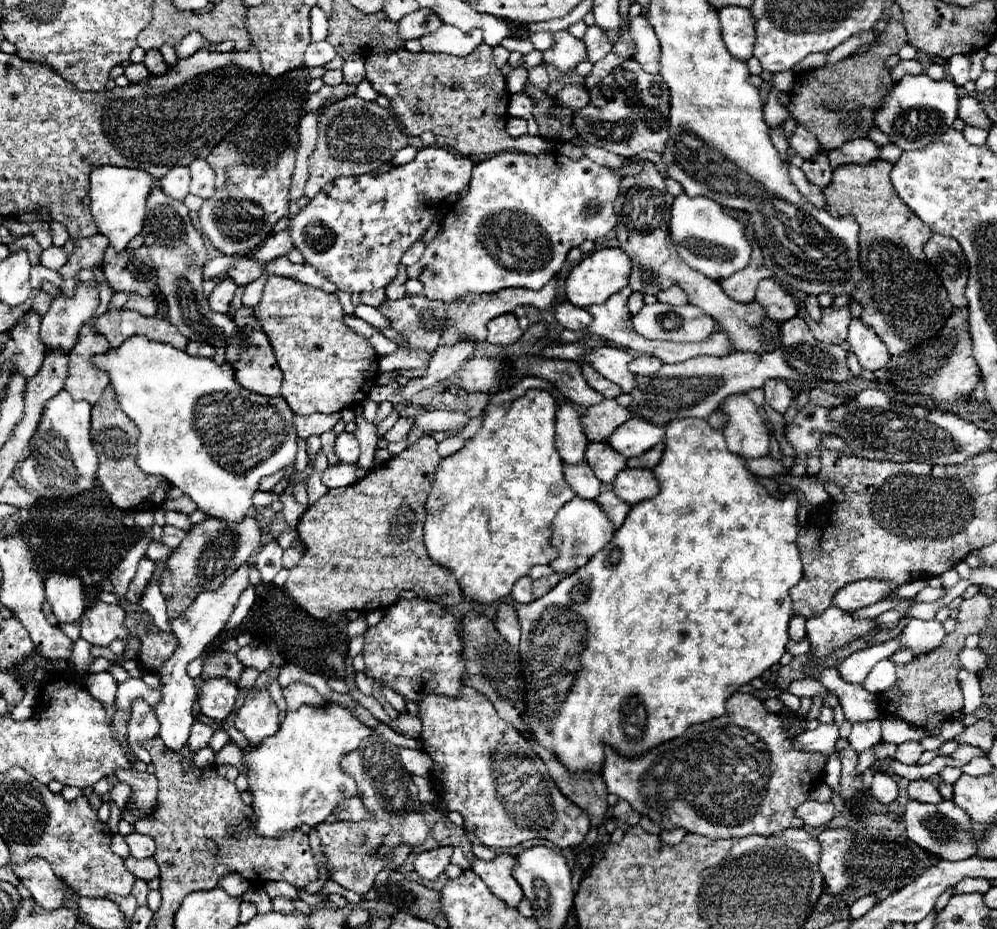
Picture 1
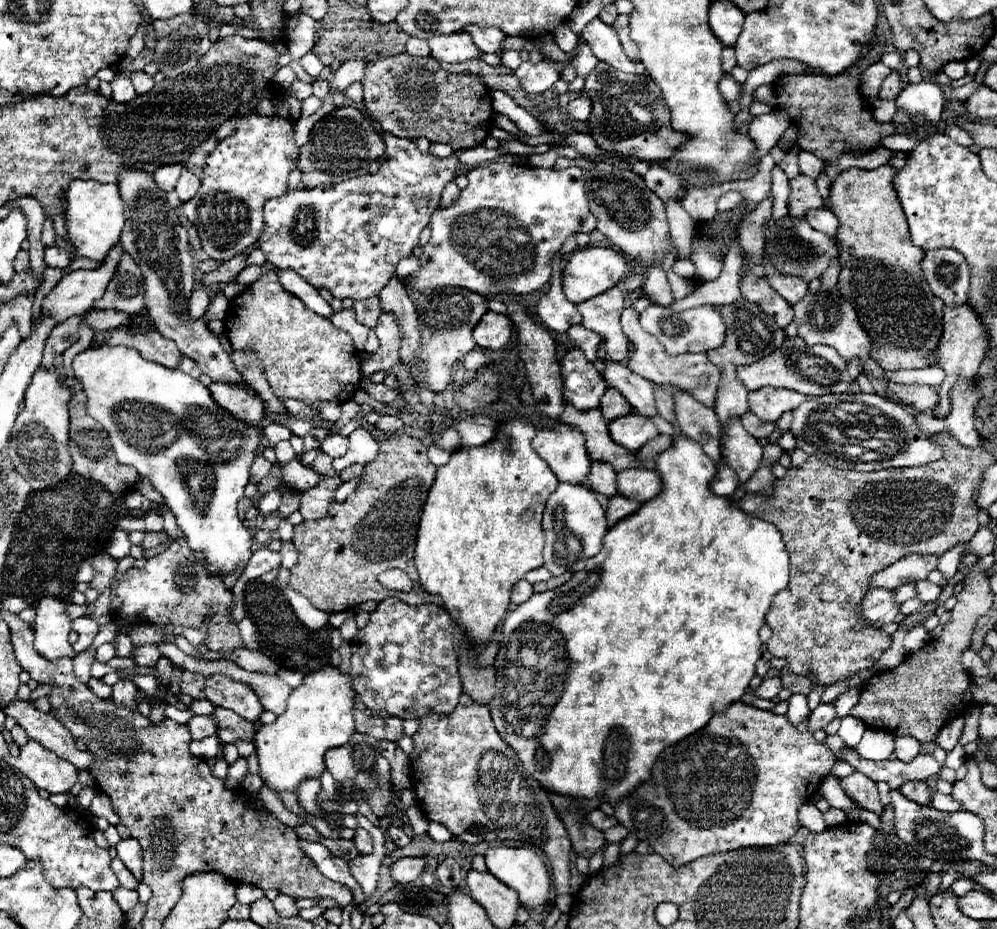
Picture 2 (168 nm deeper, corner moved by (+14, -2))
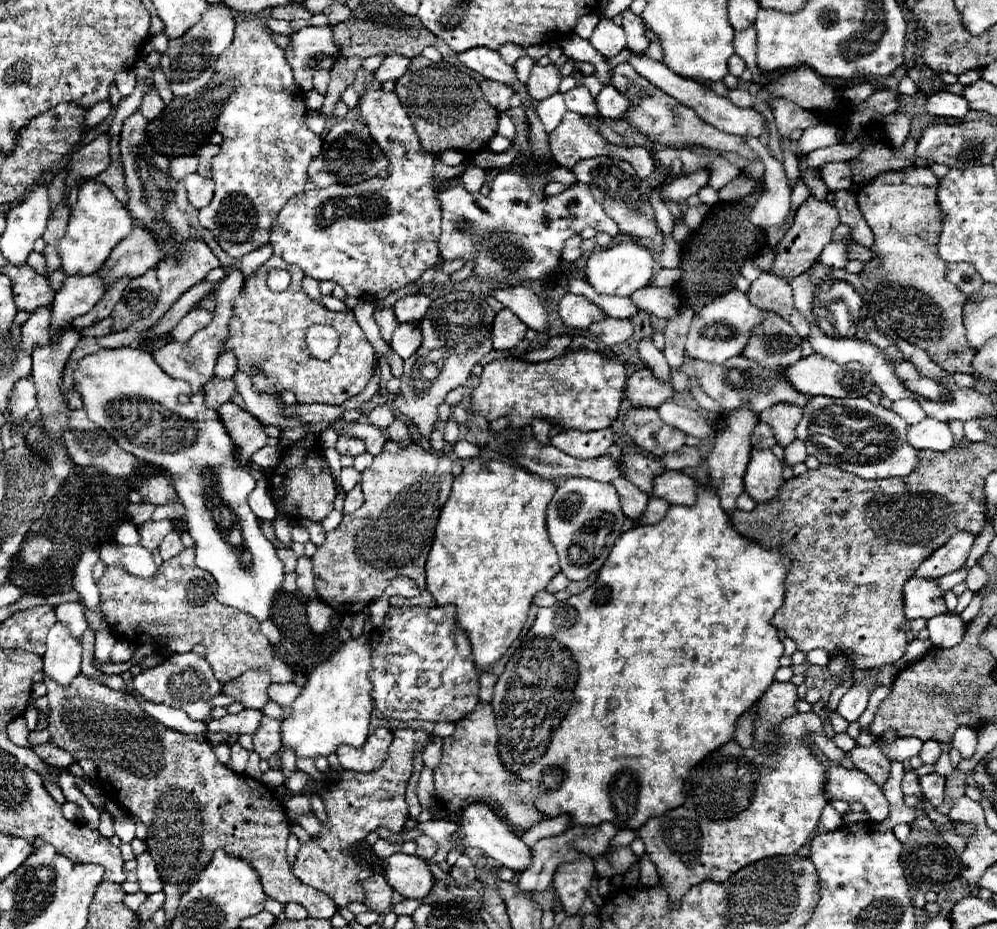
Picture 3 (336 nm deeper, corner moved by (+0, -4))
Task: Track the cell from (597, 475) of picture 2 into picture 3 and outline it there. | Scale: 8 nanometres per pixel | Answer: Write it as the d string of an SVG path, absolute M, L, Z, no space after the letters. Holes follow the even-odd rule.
M617 478L613 480L613 486L617 488L619 492L619 498L621 498L621 506L623 506L623 512L629 520L639 520L643 516L643 510L647 508L647 502L649 502L649 496L645 492L641 492L637 486L633 486L629 480L625 478Z

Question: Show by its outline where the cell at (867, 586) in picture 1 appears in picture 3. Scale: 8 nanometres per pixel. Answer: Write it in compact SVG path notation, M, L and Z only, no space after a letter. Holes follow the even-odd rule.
M959 532L949 538L947 544L943 544L939 550L935 550L915 572L919 578L941 578L953 570L959 570L971 552L971 546L975 542L975 534Z

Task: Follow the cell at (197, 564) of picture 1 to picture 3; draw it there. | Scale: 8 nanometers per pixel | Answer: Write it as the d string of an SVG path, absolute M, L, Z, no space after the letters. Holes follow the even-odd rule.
M193 548L163 562L153 578L137 578L121 568L107 566L99 578L101 610L115 634L135 646L161 646L169 652L189 652L193 646L205 646L205 658L219 682L229 682L245 670L267 670L273 682L293 680L293 670L275 658L269 640L261 634L259 622L249 614L223 606L215 598L215 580L207 570L193 564Z

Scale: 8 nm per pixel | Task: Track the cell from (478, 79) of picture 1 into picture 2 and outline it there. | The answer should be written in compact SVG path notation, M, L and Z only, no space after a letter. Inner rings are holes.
M397 54L371 62L365 68L363 102L371 118L393 136L415 140L425 136L431 142L445 142L453 148L477 148L493 126L491 92L477 74L453 74L441 68L433 56L417 58ZM417 106L417 110L415 110ZM417 112L417 120L413 120Z

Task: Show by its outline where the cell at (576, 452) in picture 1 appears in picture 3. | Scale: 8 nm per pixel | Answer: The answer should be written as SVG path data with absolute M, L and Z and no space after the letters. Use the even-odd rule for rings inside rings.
M527 286L489 290L489 294L495 300L499 300L505 308L509 308L513 314L517 314L529 328L537 332L547 332L547 312L541 306L537 294Z

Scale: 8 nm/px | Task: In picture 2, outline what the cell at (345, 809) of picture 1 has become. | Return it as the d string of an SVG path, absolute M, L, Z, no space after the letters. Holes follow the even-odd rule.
M389 824L389 826L387 826L387 832L389 832L389 836L393 838L393 842L395 842L397 846L405 846L405 844L409 844L409 836L407 836L399 826Z

